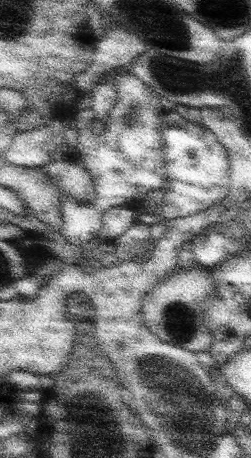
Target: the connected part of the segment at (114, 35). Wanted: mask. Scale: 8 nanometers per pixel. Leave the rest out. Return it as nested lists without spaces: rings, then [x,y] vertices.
[[[110,29],[108,37],[104,33],[102,40],[96,44],[92,67],[77,77],[79,91],[90,92],[92,87],[97,85],[97,78],[112,71],[114,67],[125,65],[125,68],[128,69],[135,59],[147,49],[148,47],[135,33],[130,33],[126,29]]]

